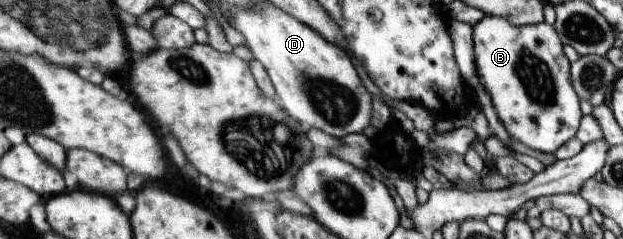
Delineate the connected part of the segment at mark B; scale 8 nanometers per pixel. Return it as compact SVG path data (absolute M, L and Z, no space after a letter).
M484 16L474 26L477 73L491 95L497 117L512 138L543 153L557 153L578 135L584 116L558 30L545 22L516 26L503 16Z

